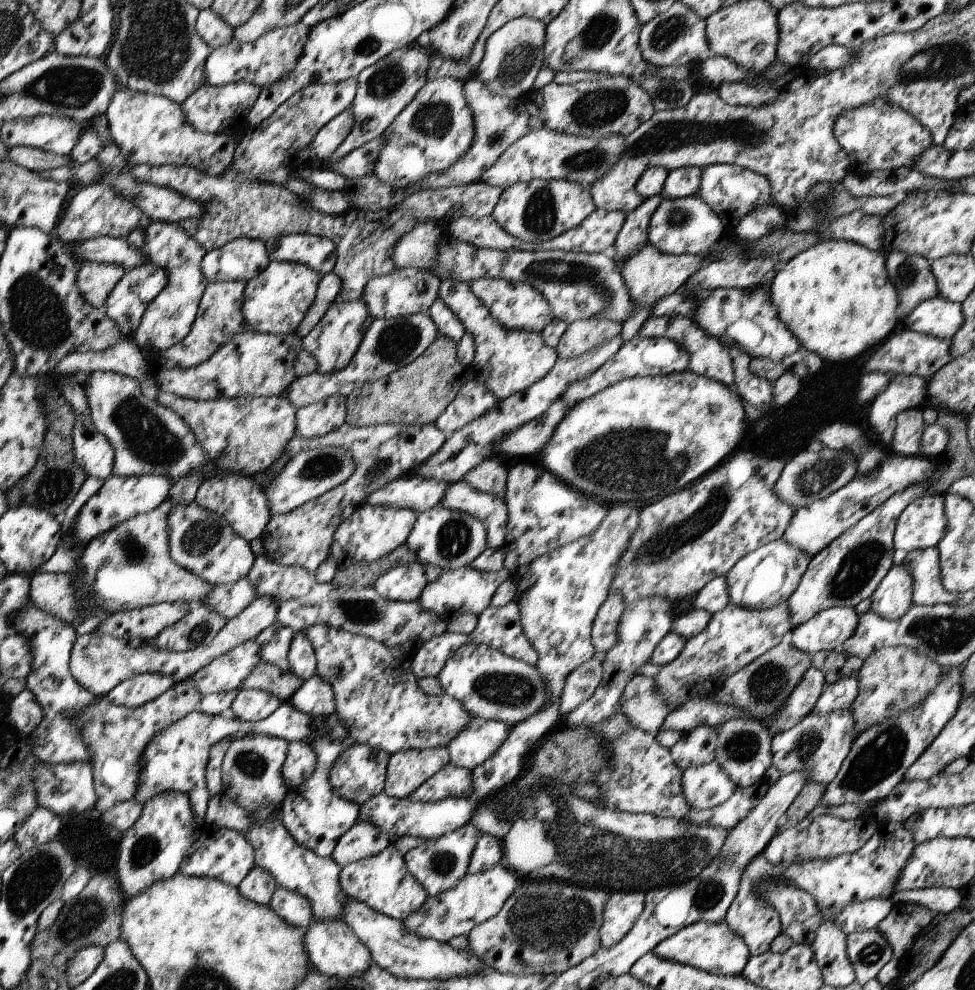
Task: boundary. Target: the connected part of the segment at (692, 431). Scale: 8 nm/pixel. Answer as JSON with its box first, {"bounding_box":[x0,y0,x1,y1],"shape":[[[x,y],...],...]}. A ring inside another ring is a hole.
{"bounding_box":[540,370,749,503],"shape":[[[688,370],[657,377],[624,379],[590,398],[577,401],[540,456],[545,469],[577,491],[604,503],[606,500],[653,502],[686,488],[722,464],[738,451],[747,433],[749,421],[742,399],[733,387]]]}

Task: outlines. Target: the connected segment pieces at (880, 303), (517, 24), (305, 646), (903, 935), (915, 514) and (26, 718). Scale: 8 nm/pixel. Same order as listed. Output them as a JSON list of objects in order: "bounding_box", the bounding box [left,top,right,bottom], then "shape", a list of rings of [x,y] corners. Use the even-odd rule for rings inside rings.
[{"bounding_box":[771,239,900,360],"shape":[[[826,239],[782,264],[771,280],[771,301],[800,344],[824,360],[866,356],[893,334],[900,319],[899,296],[889,279],[886,255],[861,244]]]},{"bounding_box":[476,15,547,99],"shape":[[[529,15],[508,21],[486,39],[476,78],[484,83],[493,95],[507,96],[511,99],[518,99],[534,89],[533,82],[543,67],[546,29],[547,24]]]},{"bounding_box":[288,632,318,681],"shape":[[[300,632],[294,633],[291,649],[288,653],[290,671],[303,681],[317,674],[318,660],[314,645]]]},{"bounding_box":[875,903,934,959],"shape":[[[895,903],[875,928],[891,944],[893,956],[899,959],[904,952],[912,948],[917,934],[926,928],[934,913],[918,903]]]},{"bounding_box":[893,494,947,554],"shape":[[[943,494],[916,497],[900,513],[895,524],[893,545],[897,554],[937,547],[947,526]]]},{"bounding_box":[7,688,44,736],"shape":[[[28,688],[10,698],[7,710],[8,724],[14,731],[26,736],[30,735],[32,731],[38,730],[44,716],[43,708],[35,699],[34,693]]]}]

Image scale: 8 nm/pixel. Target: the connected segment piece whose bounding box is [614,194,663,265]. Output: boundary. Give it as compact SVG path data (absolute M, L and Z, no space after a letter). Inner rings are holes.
M654 195L644 199L634 210L627 213L624 226L620 229L615 240L616 265L628 255L635 253L648 241L647 232L652 214L660 206L663 196Z

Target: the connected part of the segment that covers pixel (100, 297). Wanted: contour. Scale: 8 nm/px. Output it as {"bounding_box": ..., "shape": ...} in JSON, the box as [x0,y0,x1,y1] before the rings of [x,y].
{"bounding_box":[77,262,126,307],"shape":[[[83,262],[77,280],[79,291],[92,307],[104,307],[108,295],[126,271],[118,263]]]}

